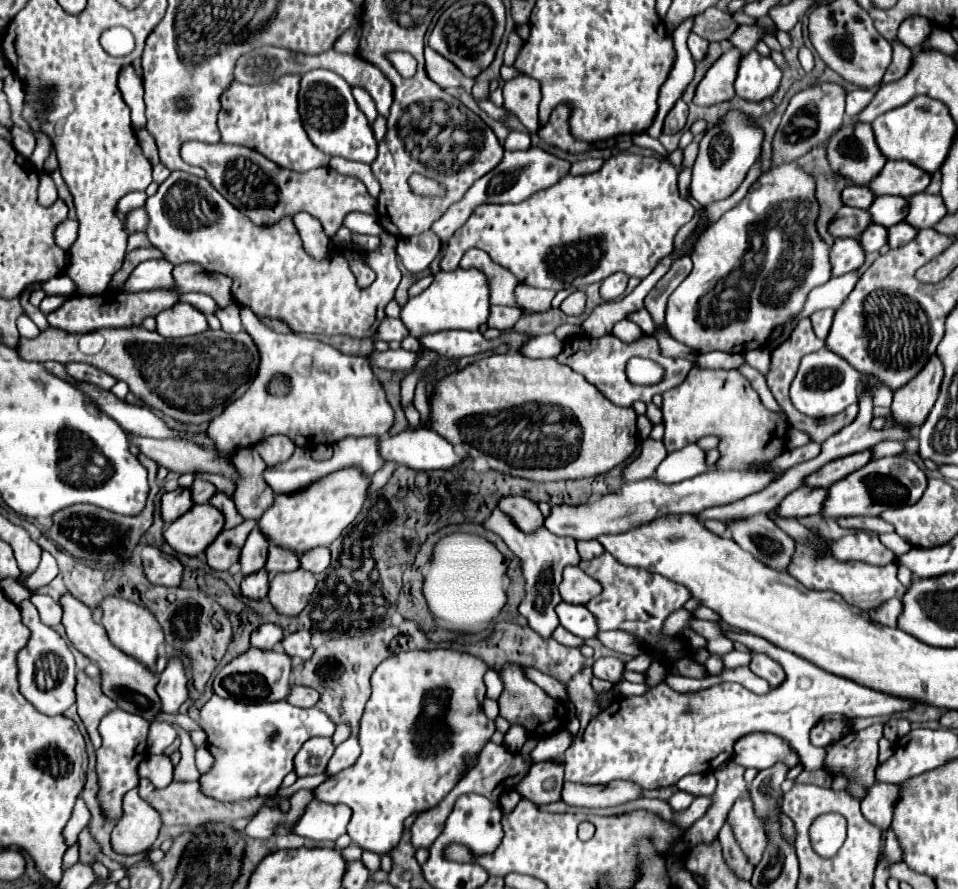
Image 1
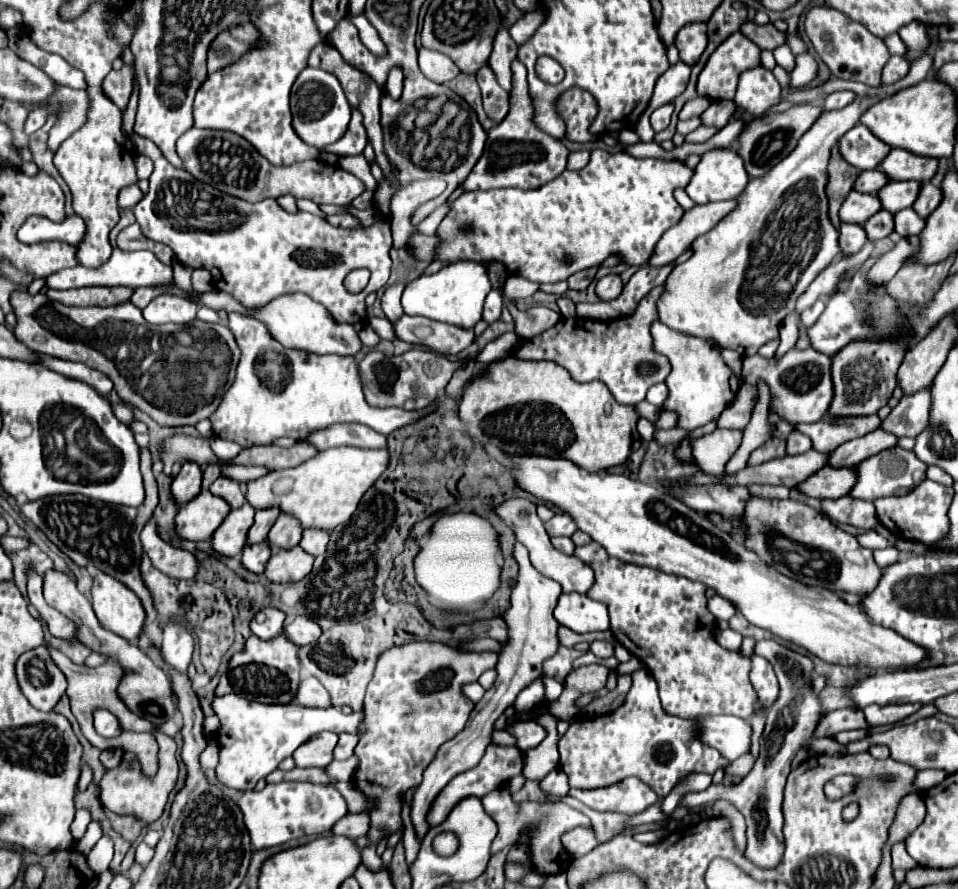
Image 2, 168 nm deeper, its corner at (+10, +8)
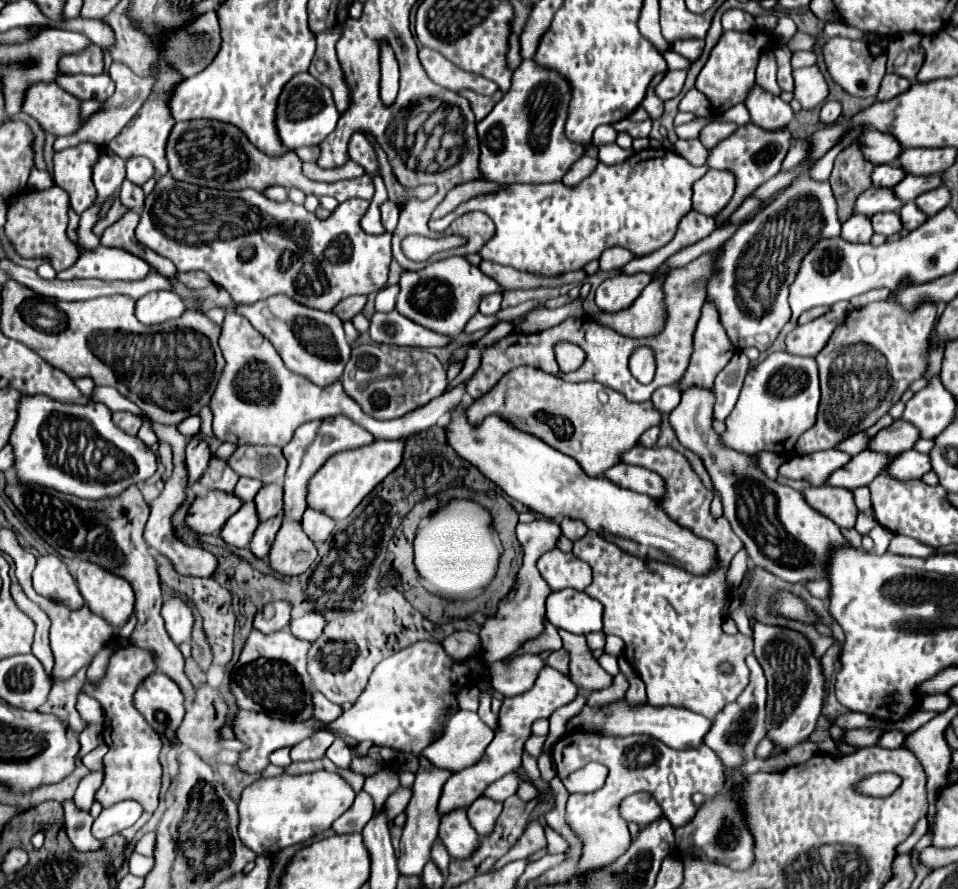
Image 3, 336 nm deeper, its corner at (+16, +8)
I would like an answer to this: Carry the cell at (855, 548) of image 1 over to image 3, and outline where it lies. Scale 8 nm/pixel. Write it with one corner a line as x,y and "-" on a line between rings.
876,525
876,527
868,533
868,537
874,541
874,551
876,551
876,553
886,553
886,549
888,549
888,545
890,545
890,539
892,539
894,535
892,535
888,529

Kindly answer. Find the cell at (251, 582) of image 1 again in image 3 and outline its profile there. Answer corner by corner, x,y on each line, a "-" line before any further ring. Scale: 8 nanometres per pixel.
282,513
276,515
274,519
264,521
262,525
258,525
258,529
256,529
256,533
254,533
254,537
252,537
250,545
248,545
248,549
252,551
254,557
264,559
264,557
268,555
270,545
272,545
272,541
274,541
280,525
282,525

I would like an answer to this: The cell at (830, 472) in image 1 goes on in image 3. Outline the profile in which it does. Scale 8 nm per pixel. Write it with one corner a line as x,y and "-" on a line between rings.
896,419
888,429
882,429
880,433
876,433
876,437
872,437
872,441
868,443
870,451
876,453
892,453
892,455
900,455
908,449
912,449
914,441
918,439
918,429
902,419

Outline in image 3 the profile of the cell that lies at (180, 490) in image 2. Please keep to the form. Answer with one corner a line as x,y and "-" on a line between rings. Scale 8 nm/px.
192,439
188,445
186,445
186,471
188,471
188,485
194,485
204,469
208,467
208,461
210,461
210,449
204,441
196,441

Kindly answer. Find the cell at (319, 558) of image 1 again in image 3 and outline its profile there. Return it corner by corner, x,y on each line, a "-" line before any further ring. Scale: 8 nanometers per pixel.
306,509
304,517
302,517
302,529
310,537
310,541
314,541
314,545
320,545
332,533
334,521
330,517
326,517
324,513
320,513
320,511

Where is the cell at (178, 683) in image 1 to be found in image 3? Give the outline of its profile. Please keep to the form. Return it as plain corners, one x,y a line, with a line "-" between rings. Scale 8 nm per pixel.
168,597
162,605
162,617
166,621
166,631
176,645
188,643
192,633
192,607
182,597

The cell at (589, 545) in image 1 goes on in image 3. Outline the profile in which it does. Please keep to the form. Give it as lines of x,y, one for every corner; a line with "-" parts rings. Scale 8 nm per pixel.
564,519
560,523
560,527
562,527
562,535
566,535
570,541
578,541
580,537
584,537
588,533
588,529
586,529
584,523
572,521
572,519

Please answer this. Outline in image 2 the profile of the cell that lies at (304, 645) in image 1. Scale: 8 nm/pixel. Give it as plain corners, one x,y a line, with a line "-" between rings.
296,617
292,623
286,625
286,635
296,643
296,645
306,645
310,641
316,641
320,637
320,627
306,619
306,617

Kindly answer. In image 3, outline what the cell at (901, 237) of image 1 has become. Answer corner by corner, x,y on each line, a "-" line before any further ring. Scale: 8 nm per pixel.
906,203
906,205
900,209
900,219
902,219
904,229
914,231
916,227
920,227
920,225
928,219
928,215
924,215
914,203

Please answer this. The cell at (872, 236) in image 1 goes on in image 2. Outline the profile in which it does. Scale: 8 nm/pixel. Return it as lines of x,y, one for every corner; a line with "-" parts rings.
882,209
878,215
870,217
864,223
864,229
868,233
868,239
884,239
894,231
894,215

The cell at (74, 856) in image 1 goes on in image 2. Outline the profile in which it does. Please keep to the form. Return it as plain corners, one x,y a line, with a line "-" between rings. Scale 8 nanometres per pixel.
78,809
76,811
76,819
72,823
72,835
74,835
74,839
82,839
84,837
86,827
88,827
90,821
92,821
92,817
90,817
88,809

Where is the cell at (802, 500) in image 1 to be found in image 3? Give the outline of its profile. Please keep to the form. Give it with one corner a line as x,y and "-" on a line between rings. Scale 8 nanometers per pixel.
862,451
844,465
844,469
836,469
832,477
828,477
826,485
832,487
844,487
844,489
858,489
862,485
868,485
876,475
880,475
888,463
892,461
892,455
882,455
874,451

